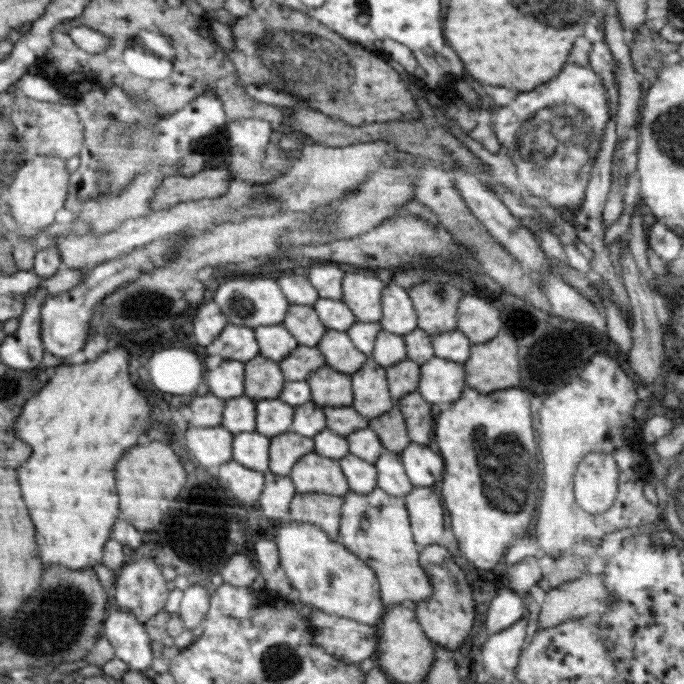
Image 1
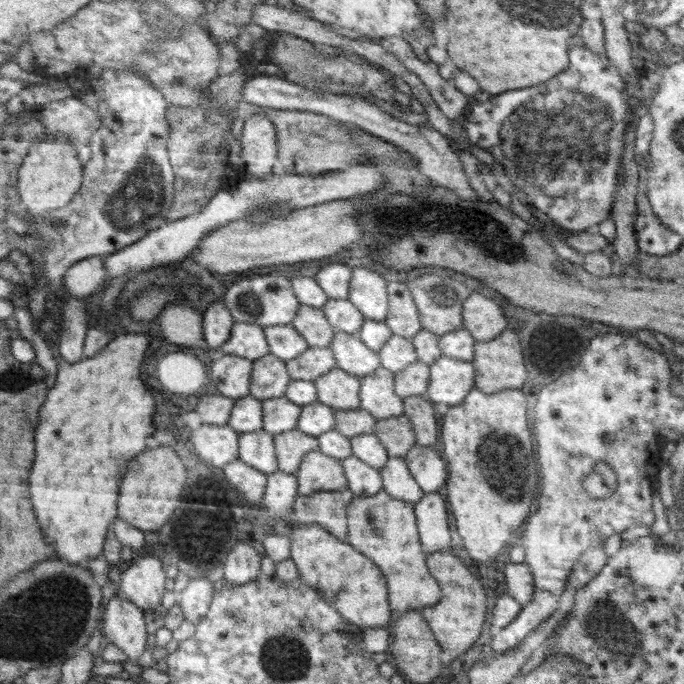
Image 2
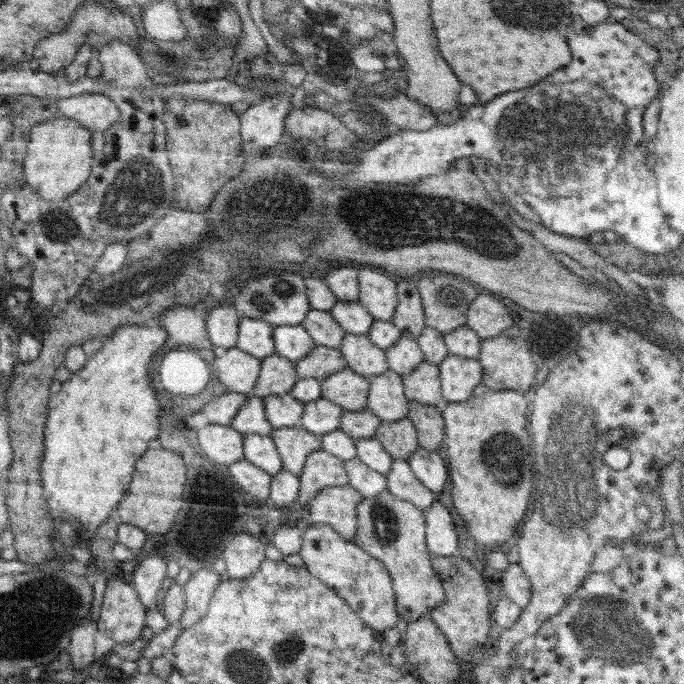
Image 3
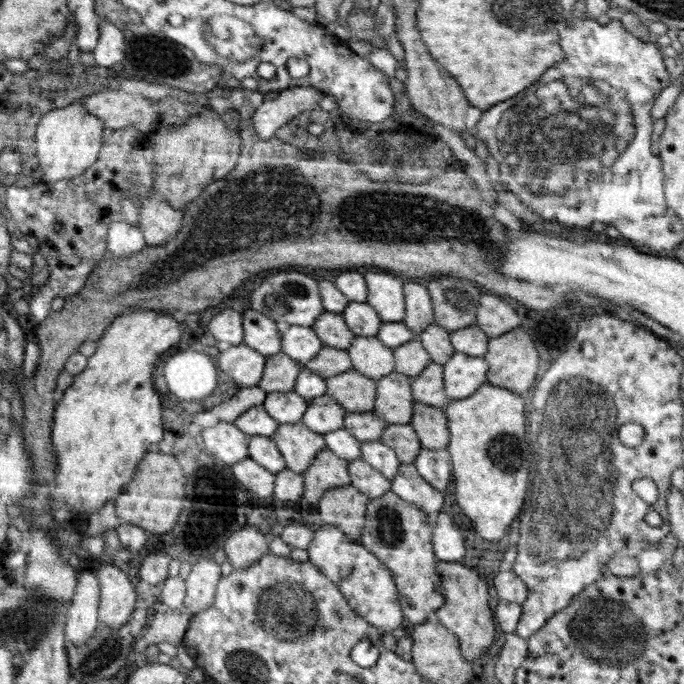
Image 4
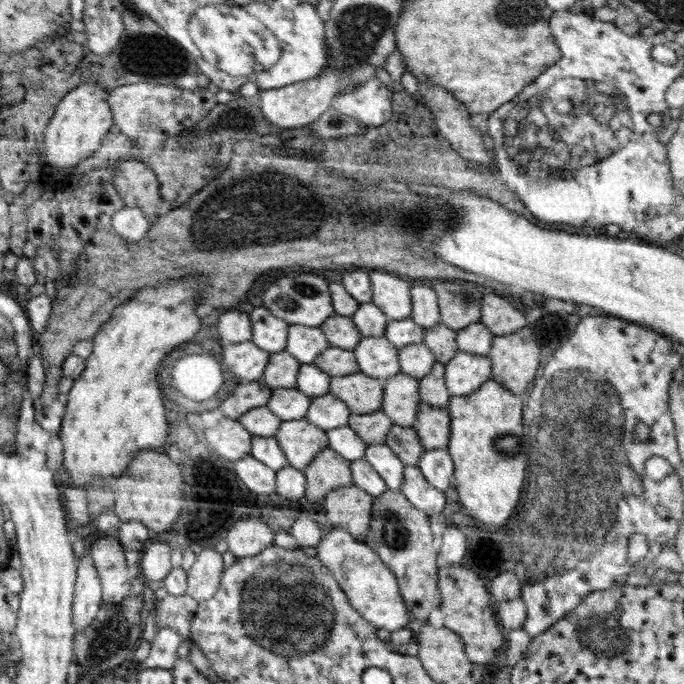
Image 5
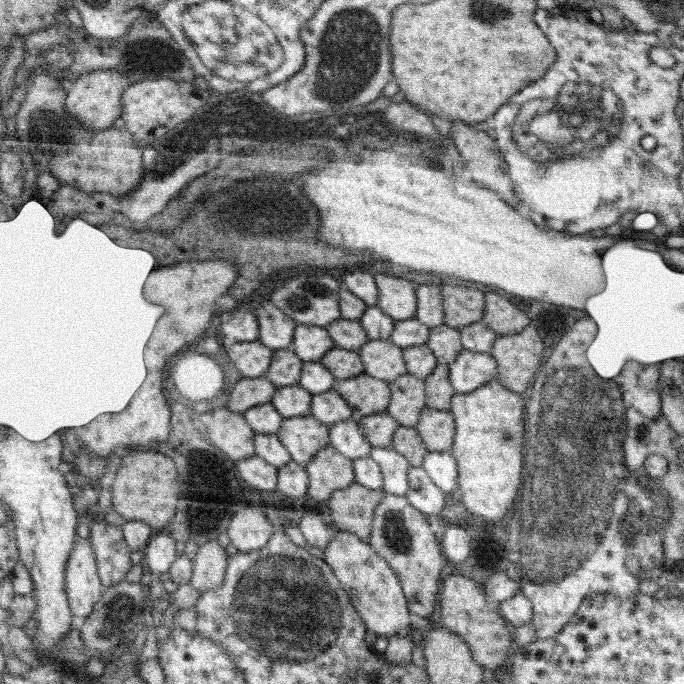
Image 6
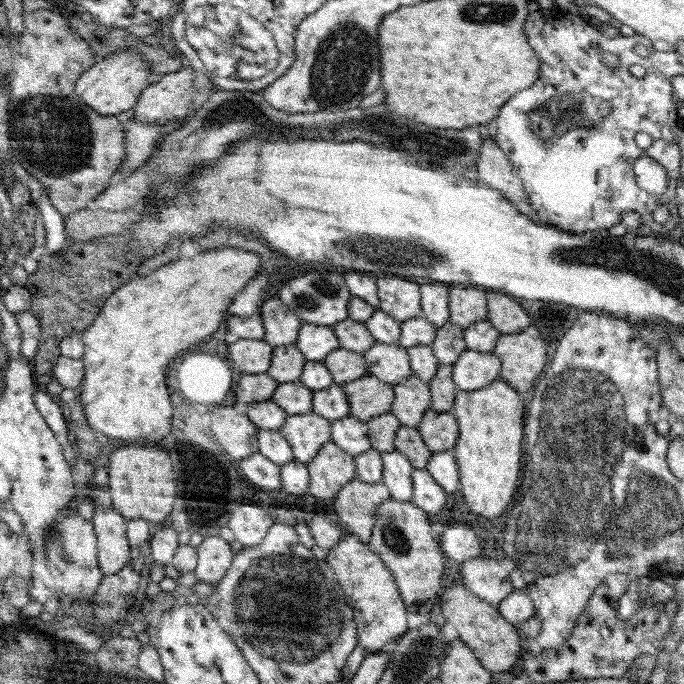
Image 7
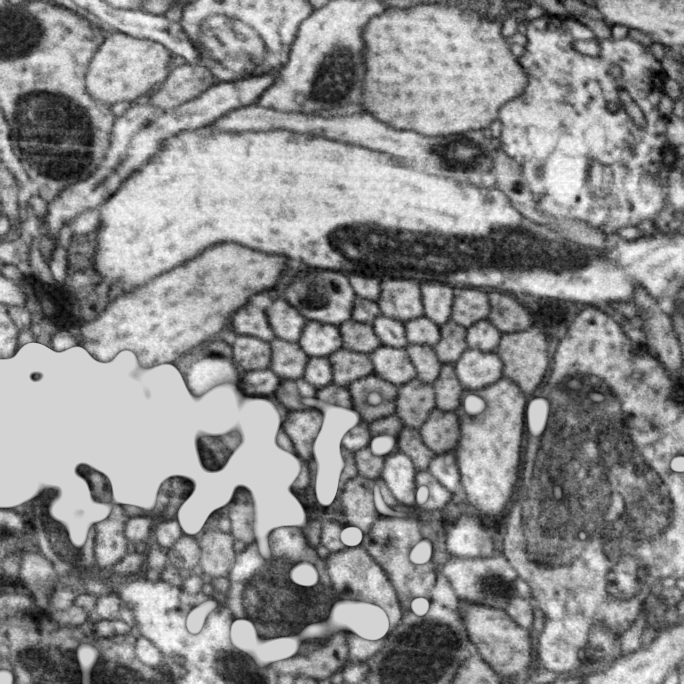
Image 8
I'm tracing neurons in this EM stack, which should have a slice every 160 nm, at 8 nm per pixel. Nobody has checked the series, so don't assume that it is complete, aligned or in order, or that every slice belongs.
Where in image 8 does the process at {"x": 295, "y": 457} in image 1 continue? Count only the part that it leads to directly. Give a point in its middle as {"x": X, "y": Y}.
{"x": 310, "y": 429}

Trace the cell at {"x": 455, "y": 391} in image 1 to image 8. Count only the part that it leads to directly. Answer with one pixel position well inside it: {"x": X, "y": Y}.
{"x": 477, "y": 369}

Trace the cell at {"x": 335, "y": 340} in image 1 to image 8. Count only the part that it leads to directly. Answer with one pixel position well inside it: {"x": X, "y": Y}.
{"x": 394, "y": 365}

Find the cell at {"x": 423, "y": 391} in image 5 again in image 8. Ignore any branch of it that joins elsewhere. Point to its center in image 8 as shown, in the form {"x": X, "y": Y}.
{"x": 448, "y": 390}

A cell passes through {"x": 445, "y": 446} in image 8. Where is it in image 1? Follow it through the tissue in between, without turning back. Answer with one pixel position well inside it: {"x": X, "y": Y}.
{"x": 419, "y": 416}

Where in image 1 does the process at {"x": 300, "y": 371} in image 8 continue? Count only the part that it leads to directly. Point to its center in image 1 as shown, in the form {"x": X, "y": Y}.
{"x": 264, "y": 379}

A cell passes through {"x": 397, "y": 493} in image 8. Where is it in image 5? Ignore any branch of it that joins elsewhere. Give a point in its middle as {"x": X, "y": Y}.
{"x": 380, "y": 457}

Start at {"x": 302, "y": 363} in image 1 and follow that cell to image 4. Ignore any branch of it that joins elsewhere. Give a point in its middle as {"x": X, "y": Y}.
{"x": 330, "y": 361}

